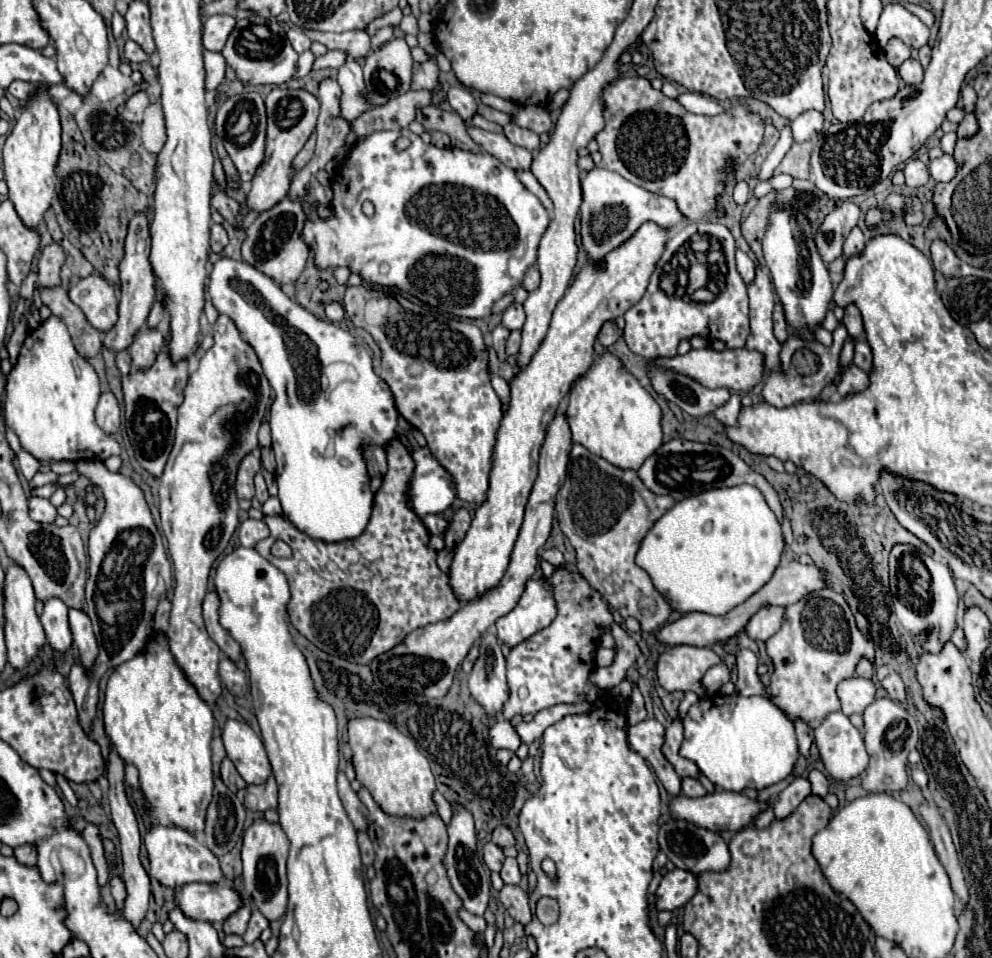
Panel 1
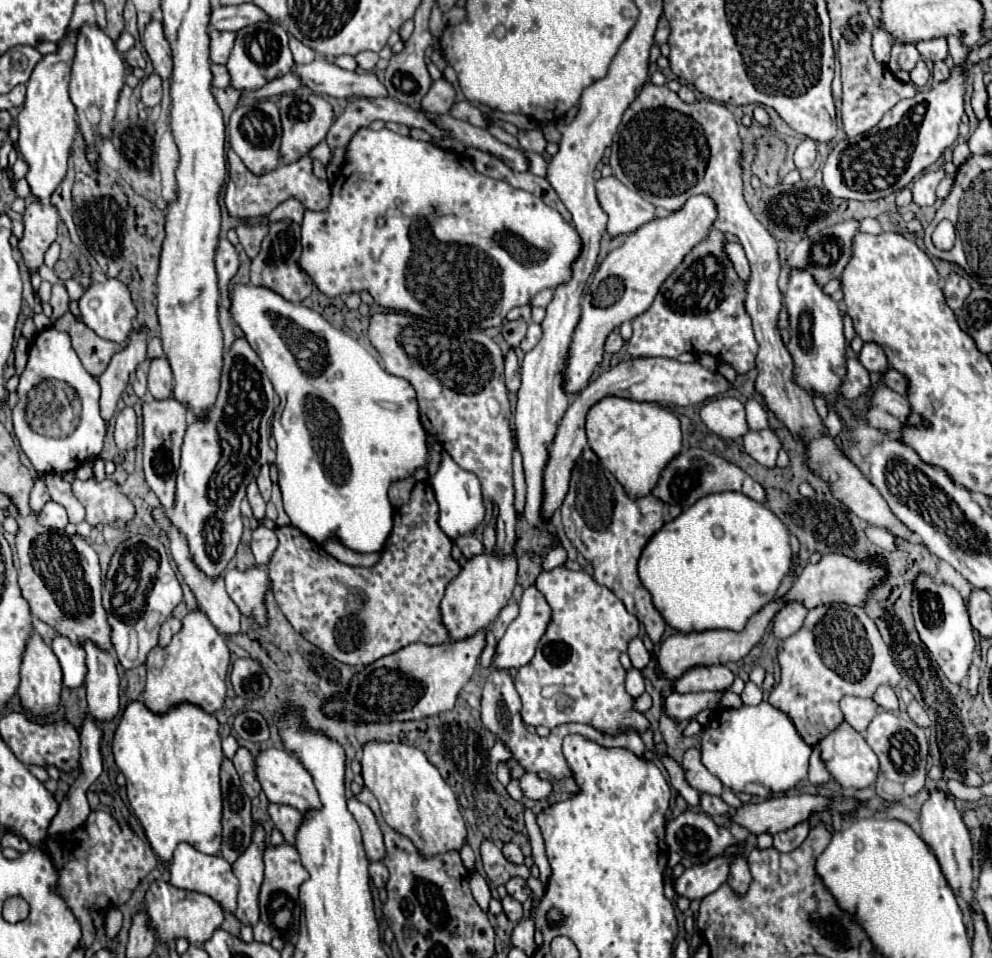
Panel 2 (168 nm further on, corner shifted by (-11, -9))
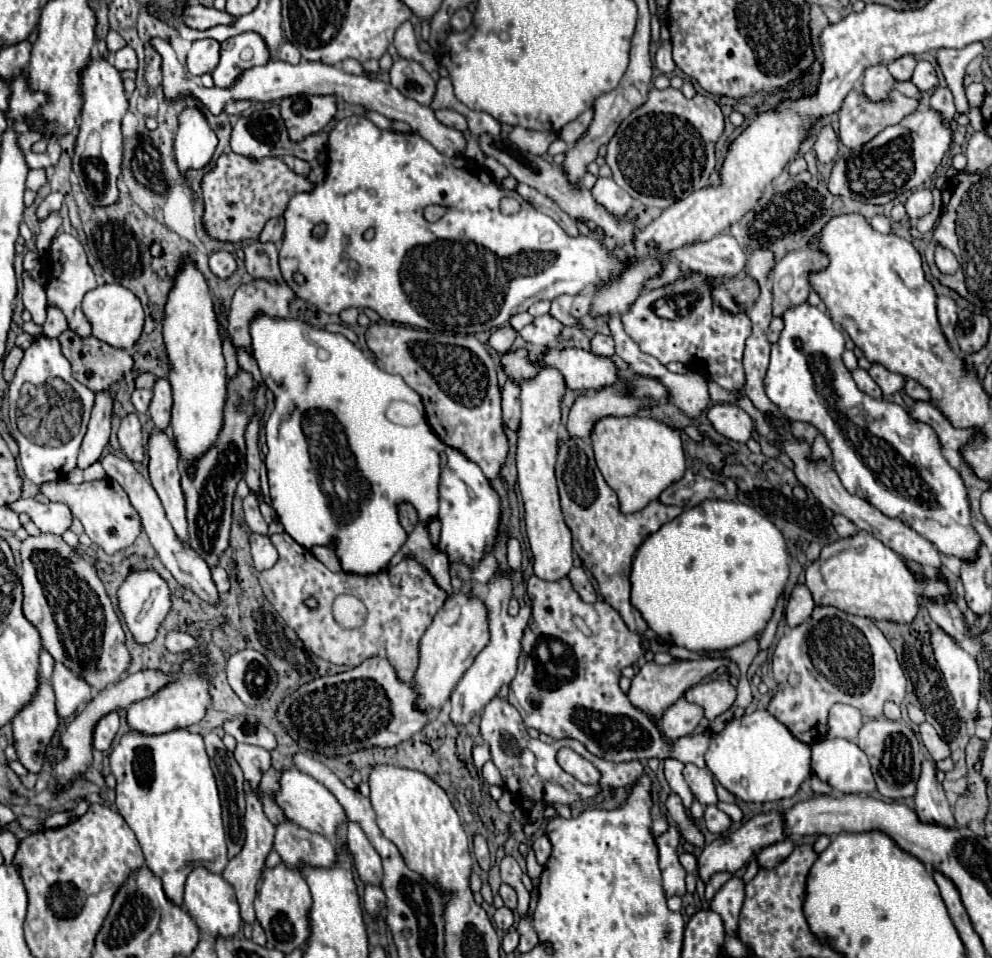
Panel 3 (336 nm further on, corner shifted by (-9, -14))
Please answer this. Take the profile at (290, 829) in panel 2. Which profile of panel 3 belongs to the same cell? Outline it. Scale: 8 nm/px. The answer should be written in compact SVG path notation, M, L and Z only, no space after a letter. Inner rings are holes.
M281 822L275 832L273 846L287 866L301 866L303 862L311 866L333 866L335 846L321 834L309 832L295 822Z

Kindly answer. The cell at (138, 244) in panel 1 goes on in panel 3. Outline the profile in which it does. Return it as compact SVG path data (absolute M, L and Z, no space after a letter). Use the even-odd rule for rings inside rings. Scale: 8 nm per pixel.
M115 390L97 392L89 428L87 428L87 434L83 438L81 452L79 452L79 464L77 464L79 468L87 468L95 464L101 458L101 452L105 450L105 446L109 444L113 404L115 404Z

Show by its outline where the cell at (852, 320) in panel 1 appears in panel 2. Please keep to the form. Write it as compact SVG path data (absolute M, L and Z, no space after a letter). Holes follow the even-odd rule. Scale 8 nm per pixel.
M865 343L861 353L859 353L859 363L869 371L869 373L885 373L889 369L889 361L885 351L875 345L875 343Z

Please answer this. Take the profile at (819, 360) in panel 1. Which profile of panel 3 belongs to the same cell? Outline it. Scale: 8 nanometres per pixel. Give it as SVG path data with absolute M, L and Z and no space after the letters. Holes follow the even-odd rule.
M855 368L851 374L853 374L853 380L855 380L855 384L857 384L857 388L859 388L861 392L865 392L865 394L871 396L871 398L883 398L881 388L873 382L873 378L871 378L863 368Z

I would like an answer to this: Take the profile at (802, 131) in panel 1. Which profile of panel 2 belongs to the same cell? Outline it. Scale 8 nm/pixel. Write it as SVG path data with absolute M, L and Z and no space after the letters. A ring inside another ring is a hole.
M813 139L801 141L795 151L795 167L797 169L811 167L815 161L815 155L817 155L817 141L813 141Z

